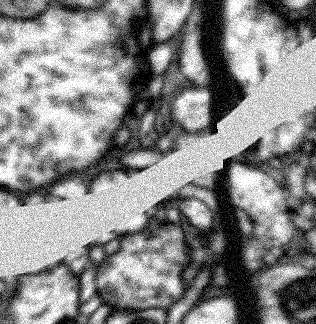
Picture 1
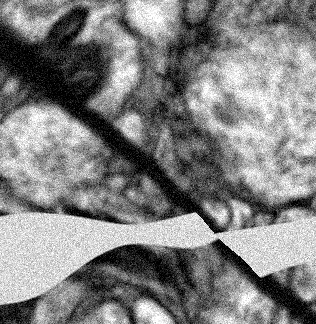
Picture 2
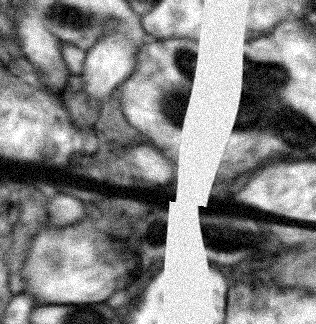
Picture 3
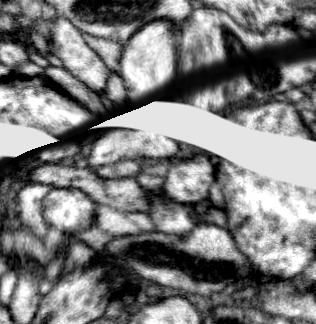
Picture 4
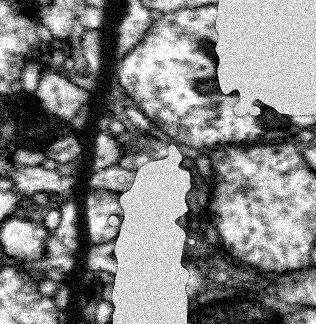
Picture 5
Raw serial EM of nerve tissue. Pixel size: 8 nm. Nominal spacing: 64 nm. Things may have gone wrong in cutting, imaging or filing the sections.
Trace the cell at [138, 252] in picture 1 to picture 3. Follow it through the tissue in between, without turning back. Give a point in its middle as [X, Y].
[80, 269]

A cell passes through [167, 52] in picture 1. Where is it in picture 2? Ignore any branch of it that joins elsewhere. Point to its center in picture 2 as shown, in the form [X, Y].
[160, 60]

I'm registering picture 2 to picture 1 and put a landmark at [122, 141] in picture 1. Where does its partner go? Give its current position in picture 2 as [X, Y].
[193, 151]

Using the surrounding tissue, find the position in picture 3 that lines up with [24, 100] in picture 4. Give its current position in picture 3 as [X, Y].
[0, 119]

